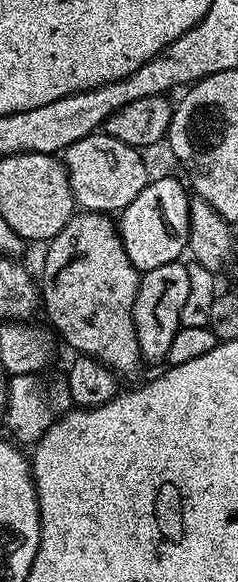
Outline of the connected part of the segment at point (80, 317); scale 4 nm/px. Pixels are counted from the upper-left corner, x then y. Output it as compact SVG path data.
M78 210L71 221L59 229L57 236L48 240L44 248L45 264L41 267L41 279L39 275L39 299L43 304L43 315L45 311L49 318L48 326L56 332L60 342L62 339L67 346L74 347L78 356L98 359L118 376L124 377L143 363L133 320L135 297L141 284L142 272L127 257L118 224L109 219L112 218L100 211Z

